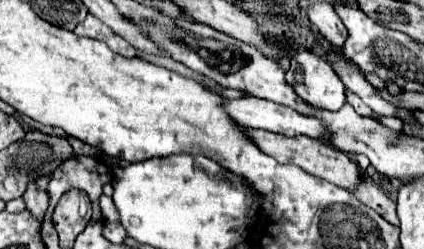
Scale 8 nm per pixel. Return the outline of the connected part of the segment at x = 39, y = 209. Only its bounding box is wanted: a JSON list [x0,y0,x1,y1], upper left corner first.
[22,183,48,221]

